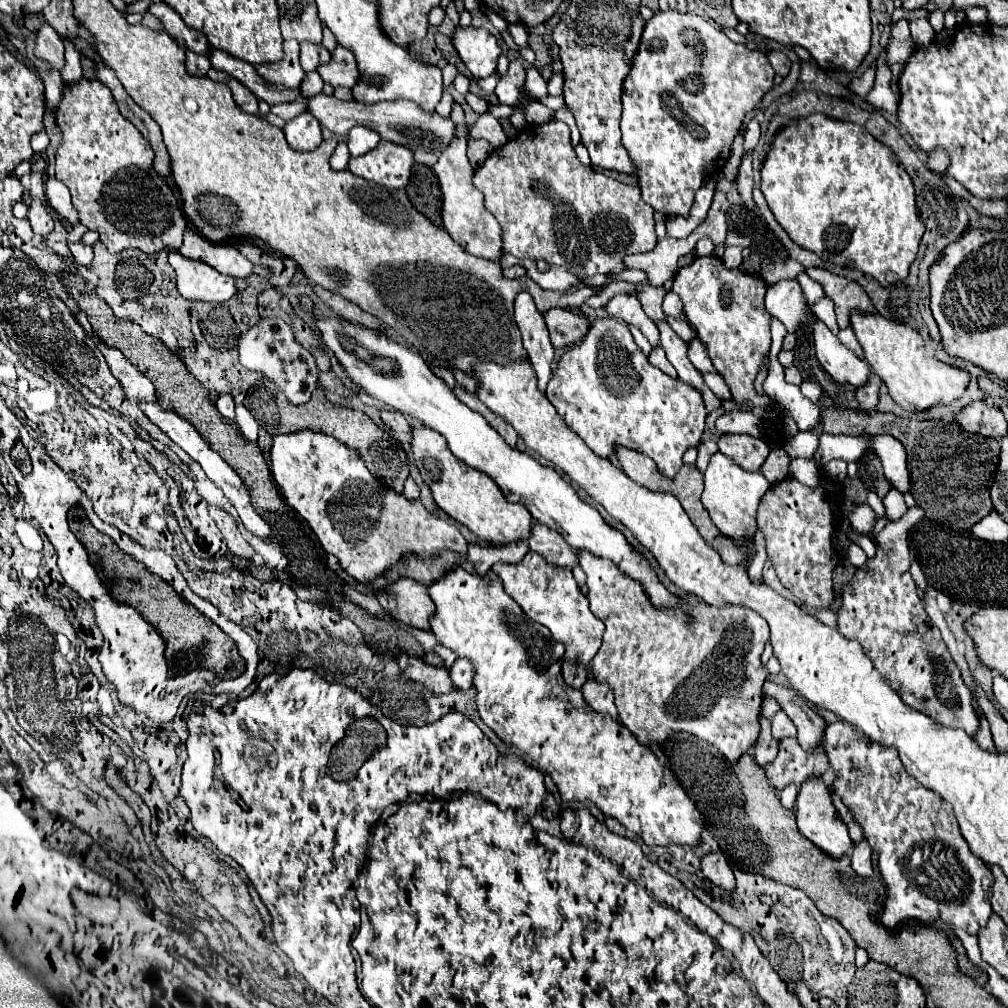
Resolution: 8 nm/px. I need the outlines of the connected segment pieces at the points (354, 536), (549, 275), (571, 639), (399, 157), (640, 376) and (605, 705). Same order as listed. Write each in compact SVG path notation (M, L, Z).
M300 430L290 434L276 434L270 448L270 470L280 494L290 508L294 508L314 530L322 548L340 560L340 566L358 582L370 582L396 564L406 552L430 556L440 550L454 550L466 554L468 542L460 530L446 520L430 514L422 502L410 502L404 494L382 486L364 466L360 456L340 444L334 436L314 430Z
M522 260L522 266L526 268L526 274L538 282L542 288L550 288L550 290L566 290L568 286L582 286L582 282L572 276L566 268L550 268L548 272L540 272L536 268L534 260Z
M530 550L516 564L494 564L492 572L498 574L506 592L518 602L524 614L530 616L534 622L540 622L542 626L546 626L552 638L566 646L566 652L564 652L566 660L572 660L578 664L590 664L590 660L594 658L594 654L602 644L604 624L590 612L588 598L580 592L568 568L548 564L540 554Z
M382 140L374 150L350 158L348 170L368 182L386 188L404 188L412 176L414 156L410 148Z
M616 318L594 320L580 344L572 346L560 358L546 390L548 400L560 412L570 430L574 430L598 456L610 458L618 446L650 456L666 478L674 478L682 468L682 456L688 448L696 448L704 432L706 408L700 392L680 380L666 376L648 362L648 356L636 346L630 330Z
M588 680L588 682L584 684L582 692L584 692L584 700L586 700L596 712L610 714L614 720L618 720L618 712L616 712L616 706L614 706L614 696L612 696L612 690L608 688L608 684L596 682L596 680Z

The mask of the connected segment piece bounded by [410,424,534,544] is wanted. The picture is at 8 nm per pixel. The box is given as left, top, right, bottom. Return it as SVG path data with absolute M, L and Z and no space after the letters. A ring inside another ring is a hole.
M412 426L410 456L414 466L418 466L422 480L432 490L434 502L456 522L464 524L478 538L488 540L492 544L504 544L514 540L526 540L530 536L530 528L534 524L530 512L522 504L512 504L500 492L500 486L484 472L476 472L476 468L468 468L462 460L456 460L452 452L448 452L444 436L432 432L428 426Z

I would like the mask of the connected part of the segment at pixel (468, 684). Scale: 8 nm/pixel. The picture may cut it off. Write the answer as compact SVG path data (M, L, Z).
M456 658L454 666L450 668L450 676L452 676L452 682L456 684L456 688L460 692L468 692L472 688L472 664L470 660L466 658Z

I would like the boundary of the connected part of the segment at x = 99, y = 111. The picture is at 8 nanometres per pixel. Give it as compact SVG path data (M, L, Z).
M80 78L64 88L64 100L56 110L56 122L64 134L64 140L56 152L56 176L70 188L72 202L78 208L80 222L100 234L100 242L112 252L126 248L138 248L142 252L160 252L162 248L178 250L182 244L182 234L188 226L186 216L178 198L174 196L168 182L158 176L152 168L154 152L148 140L136 132L136 126L120 114L112 94L98 80Z

